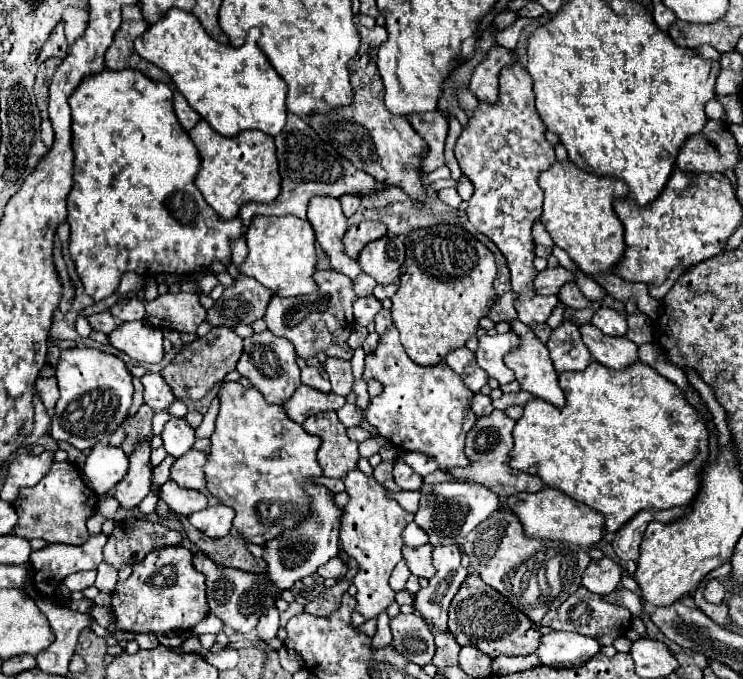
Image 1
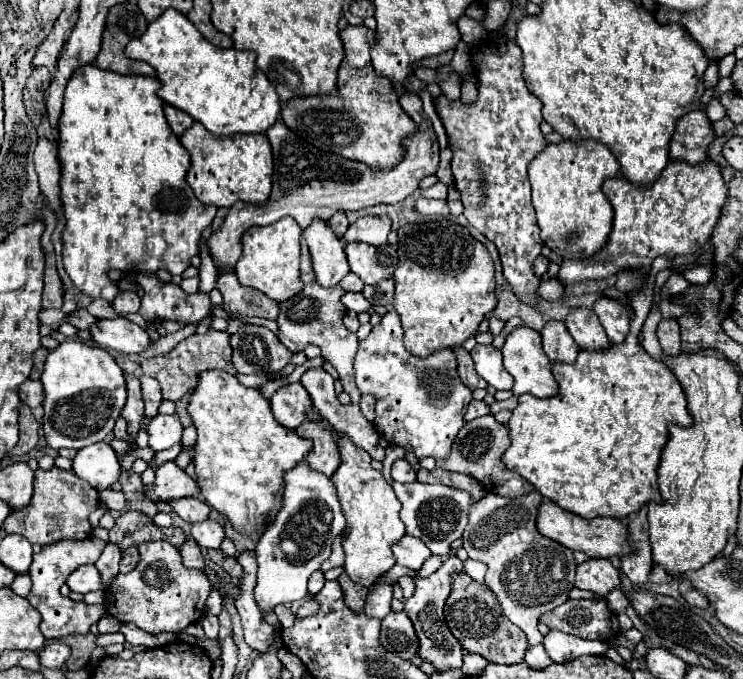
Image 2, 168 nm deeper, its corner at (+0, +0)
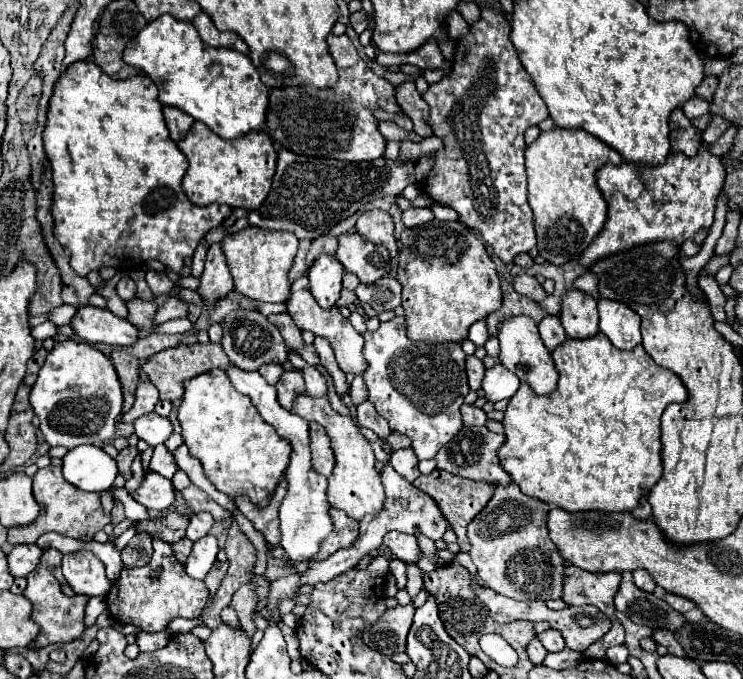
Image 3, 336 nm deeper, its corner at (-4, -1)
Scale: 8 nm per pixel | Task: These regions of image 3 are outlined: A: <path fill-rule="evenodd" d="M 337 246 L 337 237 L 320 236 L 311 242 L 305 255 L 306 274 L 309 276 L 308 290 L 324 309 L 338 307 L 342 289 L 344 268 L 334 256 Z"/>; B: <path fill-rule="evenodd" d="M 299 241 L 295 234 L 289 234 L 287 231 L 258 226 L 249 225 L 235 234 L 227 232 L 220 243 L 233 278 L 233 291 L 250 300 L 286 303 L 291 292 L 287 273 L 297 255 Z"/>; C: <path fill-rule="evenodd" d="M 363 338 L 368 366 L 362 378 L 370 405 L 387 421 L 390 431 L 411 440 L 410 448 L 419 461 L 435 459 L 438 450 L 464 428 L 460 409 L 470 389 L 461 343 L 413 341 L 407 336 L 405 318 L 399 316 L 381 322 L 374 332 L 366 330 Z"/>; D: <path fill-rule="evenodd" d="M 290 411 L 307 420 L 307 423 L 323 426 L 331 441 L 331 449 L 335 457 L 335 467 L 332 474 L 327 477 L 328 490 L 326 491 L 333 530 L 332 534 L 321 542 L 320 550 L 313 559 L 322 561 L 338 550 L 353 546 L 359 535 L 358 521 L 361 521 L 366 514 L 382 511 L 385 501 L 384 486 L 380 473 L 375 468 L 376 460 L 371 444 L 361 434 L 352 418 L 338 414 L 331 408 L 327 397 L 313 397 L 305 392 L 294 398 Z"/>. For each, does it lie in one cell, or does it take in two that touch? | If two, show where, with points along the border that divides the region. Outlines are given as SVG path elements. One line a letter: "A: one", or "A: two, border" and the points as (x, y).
A: two, border (333, 255), (323, 253), (310, 266), (307, 272)
B: one
C: one
D: two, border (330, 507), (342, 509), (357, 521)

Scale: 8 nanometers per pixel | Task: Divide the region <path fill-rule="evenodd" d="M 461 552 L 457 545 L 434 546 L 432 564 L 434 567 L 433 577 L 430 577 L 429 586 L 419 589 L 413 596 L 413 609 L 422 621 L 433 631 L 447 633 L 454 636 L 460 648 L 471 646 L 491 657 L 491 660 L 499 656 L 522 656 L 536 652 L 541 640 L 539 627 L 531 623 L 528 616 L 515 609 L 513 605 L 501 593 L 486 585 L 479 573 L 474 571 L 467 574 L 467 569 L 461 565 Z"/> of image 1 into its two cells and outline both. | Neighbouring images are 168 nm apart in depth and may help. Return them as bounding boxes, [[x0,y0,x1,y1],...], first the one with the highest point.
[[413,545,467,632],[448,570,542,660]]

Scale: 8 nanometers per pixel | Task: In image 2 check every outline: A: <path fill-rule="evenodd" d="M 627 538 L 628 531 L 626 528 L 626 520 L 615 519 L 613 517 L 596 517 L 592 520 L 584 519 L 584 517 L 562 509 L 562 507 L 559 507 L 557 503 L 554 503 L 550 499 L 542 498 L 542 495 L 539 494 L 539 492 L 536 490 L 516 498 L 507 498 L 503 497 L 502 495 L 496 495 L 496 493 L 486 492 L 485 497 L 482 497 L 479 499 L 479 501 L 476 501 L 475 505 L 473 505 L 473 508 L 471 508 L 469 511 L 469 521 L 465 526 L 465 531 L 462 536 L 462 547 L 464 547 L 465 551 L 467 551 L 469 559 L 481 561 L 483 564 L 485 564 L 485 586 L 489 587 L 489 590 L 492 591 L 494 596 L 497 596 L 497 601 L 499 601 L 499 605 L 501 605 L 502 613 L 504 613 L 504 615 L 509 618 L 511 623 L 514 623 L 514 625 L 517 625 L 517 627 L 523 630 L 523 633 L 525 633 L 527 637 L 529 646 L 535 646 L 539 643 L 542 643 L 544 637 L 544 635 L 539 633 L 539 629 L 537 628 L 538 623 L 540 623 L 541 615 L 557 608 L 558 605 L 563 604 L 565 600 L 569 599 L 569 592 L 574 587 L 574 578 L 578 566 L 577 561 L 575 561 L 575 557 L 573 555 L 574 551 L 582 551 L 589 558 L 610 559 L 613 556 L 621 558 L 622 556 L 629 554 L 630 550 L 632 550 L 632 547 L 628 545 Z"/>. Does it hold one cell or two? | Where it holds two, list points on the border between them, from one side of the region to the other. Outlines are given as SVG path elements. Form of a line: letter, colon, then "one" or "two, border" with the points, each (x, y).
A: two, border (542, 498), (535, 510), (536, 528), (543, 535), (564, 544), (573, 552)

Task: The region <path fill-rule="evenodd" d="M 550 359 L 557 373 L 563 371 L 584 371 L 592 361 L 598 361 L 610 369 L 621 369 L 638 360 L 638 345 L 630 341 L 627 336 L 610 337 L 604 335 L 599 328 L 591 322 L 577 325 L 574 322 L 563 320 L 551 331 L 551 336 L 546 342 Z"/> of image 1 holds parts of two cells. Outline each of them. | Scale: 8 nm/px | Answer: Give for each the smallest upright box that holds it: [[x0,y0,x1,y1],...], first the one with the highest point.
[[546,320,593,373],[579,322,638,369]]

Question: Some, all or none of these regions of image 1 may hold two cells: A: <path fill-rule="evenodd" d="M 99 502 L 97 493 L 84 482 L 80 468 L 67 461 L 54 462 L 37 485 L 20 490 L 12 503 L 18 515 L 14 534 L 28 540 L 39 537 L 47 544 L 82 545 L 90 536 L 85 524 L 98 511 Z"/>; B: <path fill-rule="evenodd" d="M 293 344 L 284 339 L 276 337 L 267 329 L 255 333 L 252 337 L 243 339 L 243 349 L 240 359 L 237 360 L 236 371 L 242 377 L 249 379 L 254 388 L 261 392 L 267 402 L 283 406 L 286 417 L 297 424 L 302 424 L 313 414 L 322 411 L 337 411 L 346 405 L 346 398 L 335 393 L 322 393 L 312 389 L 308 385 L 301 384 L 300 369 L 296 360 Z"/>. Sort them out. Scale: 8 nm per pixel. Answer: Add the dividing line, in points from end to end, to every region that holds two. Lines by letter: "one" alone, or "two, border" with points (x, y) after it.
A: one
B: two, border (302, 384), (291, 394), (282, 405)

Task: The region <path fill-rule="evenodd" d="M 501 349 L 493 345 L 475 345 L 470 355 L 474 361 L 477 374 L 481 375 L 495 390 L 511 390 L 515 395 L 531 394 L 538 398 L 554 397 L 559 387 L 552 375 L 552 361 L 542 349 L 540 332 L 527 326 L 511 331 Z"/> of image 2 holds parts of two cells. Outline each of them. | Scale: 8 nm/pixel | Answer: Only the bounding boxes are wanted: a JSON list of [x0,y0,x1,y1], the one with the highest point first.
[[501,326,559,398],[470,345,514,390]]

